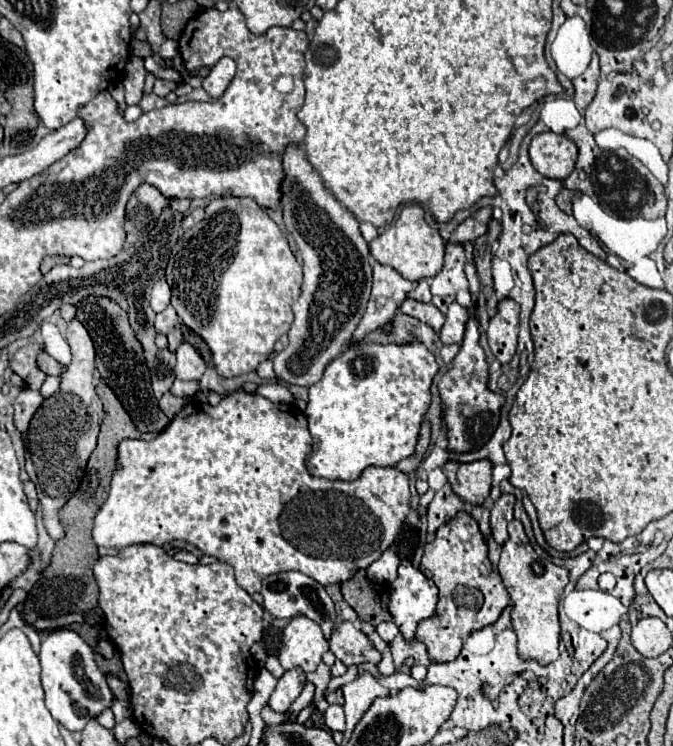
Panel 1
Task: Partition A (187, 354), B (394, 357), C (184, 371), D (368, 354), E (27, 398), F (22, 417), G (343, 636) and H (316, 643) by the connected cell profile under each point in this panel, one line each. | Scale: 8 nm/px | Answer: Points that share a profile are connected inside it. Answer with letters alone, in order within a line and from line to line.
A C
B D
E F
G
H

